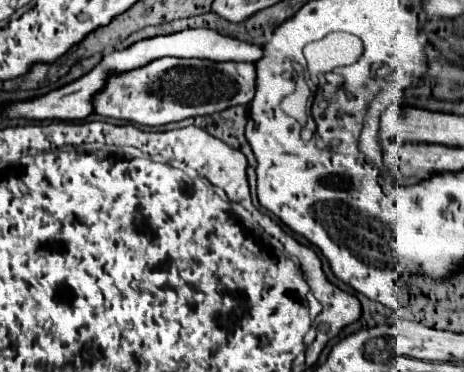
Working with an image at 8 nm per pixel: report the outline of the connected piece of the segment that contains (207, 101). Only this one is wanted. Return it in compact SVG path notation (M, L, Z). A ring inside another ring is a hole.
M194 58L154 60L136 72L112 76L108 88L96 96L96 112L106 118L128 120L140 126L164 126L196 116L210 116L232 106L246 106L256 92L256 66L250 62L208 62Z

